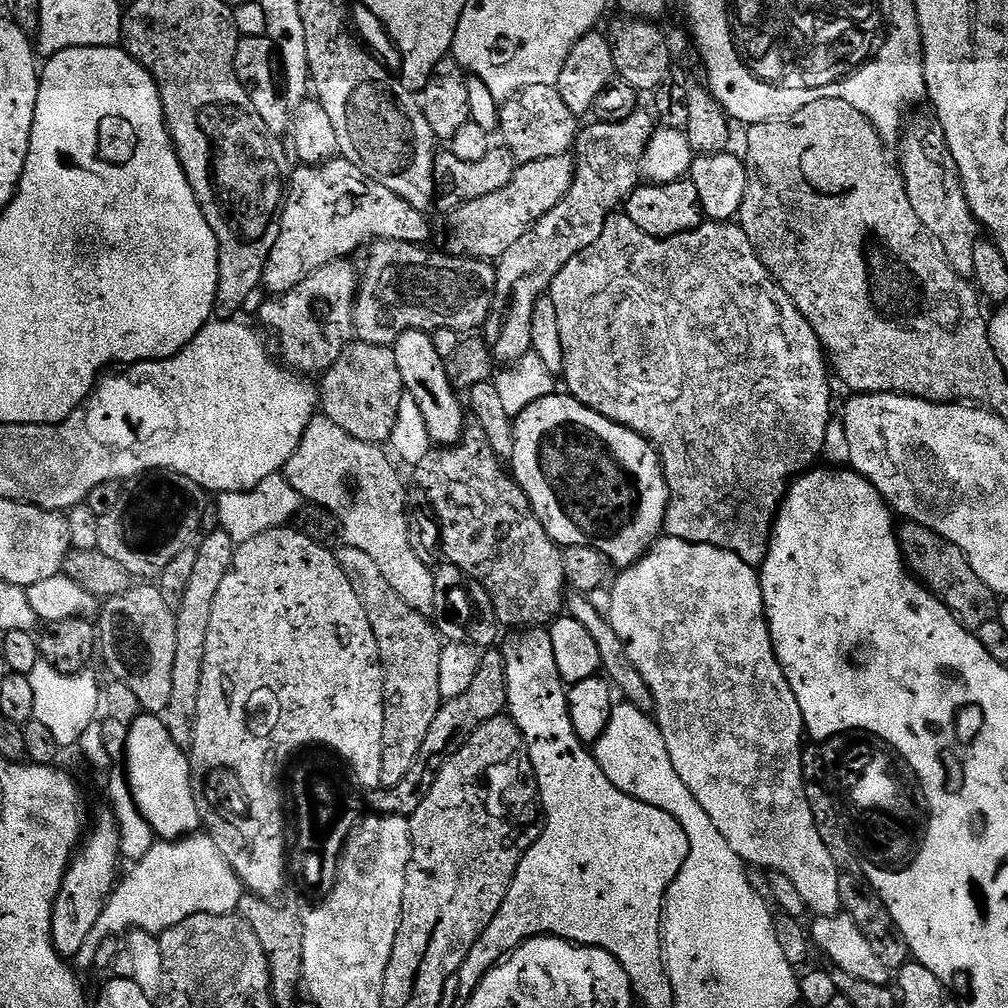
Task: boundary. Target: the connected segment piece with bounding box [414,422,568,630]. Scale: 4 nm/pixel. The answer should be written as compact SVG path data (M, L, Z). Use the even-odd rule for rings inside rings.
M475 422L469 423L465 427L464 437L460 440L459 444L455 446L440 446L428 452L426 458L422 458L422 462L418 462L414 466L414 472L416 472L417 486L424 491L425 498L432 503L430 505L431 511L440 522L440 547L443 559L447 563L458 566L458 570L462 570L468 580L478 581L487 590L490 594L490 602L494 602L496 617L501 626L508 630L523 630L525 628L538 628L551 625L552 621L557 619L566 608L566 591L564 592L564 588L566 589L568 580L566 570L563 568L564 552L560 545L552 541L550 534L546 534L542 522L534 514L534 510L526 498L526 494L510 475L509 469L505 467L501 459L491 449L490 442L486 438L486 430L482 430L480 424Z

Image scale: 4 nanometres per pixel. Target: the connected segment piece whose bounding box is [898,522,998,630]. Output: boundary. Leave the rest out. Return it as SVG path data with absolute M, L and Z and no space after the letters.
M904 522L899 525L900 553L908 571L929 588L940 601L960 619L960 623L969 630L986 626L986 622L997 619L998 597L978 574L974 574L974 566L970 566L967 554L954 542L942 538L938 533L931 532L926 526Z

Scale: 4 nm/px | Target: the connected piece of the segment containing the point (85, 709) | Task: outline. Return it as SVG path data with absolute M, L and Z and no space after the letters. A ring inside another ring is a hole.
M40 663L27 676L30 686L34 686L35 723L46 726L50 734L54 734L54 742L61 749L79 745L82 732L97 719L102 708L102 684L91 676L91 671L85 670L74 674L62 674L54 670L54 666Z

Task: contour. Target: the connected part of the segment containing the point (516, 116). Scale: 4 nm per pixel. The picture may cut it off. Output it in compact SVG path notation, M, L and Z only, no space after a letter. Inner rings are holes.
M530 86L512 99L503 101L500 107L499 138L503 147L514 154L520 164L538 162L538 158L558 158L567 156L576 147L578 117L562 102L555 86Z

